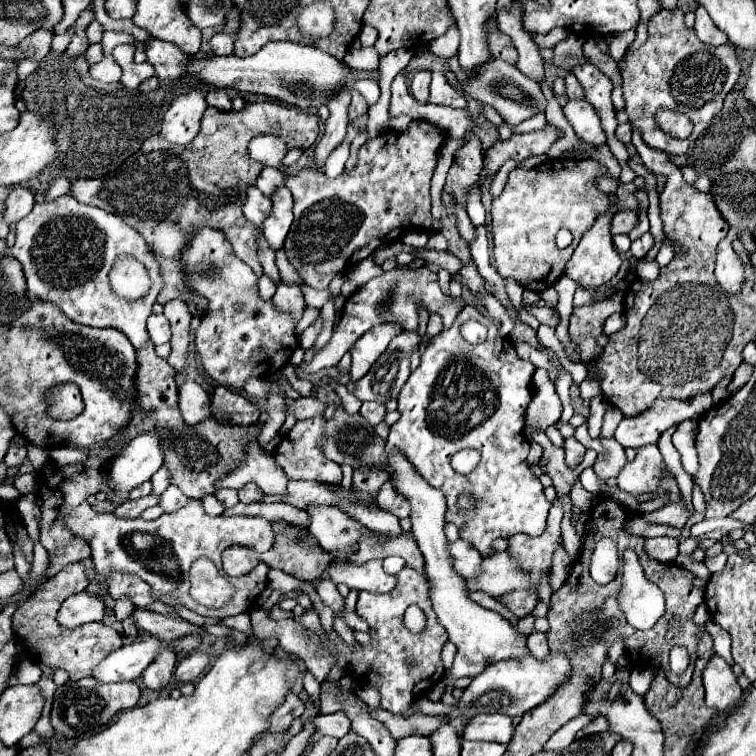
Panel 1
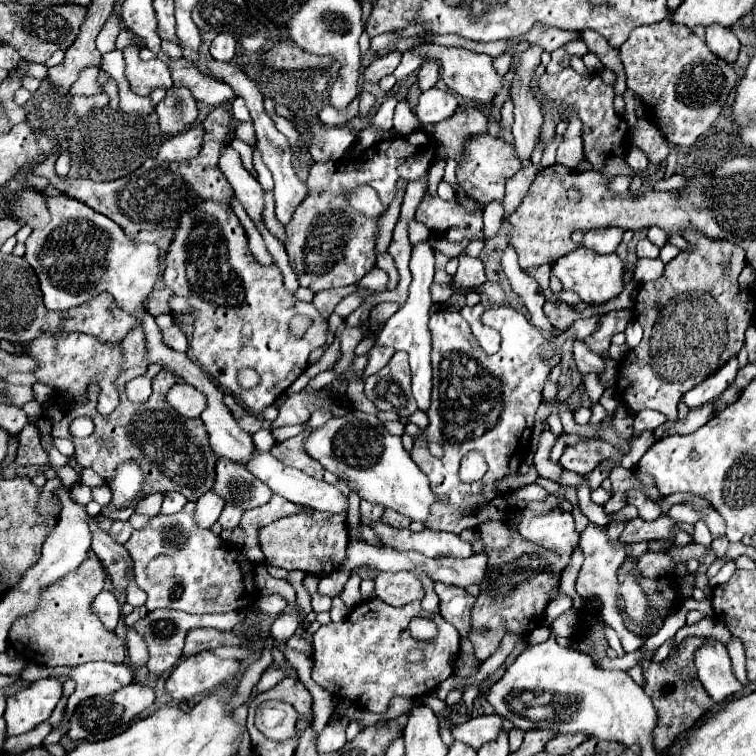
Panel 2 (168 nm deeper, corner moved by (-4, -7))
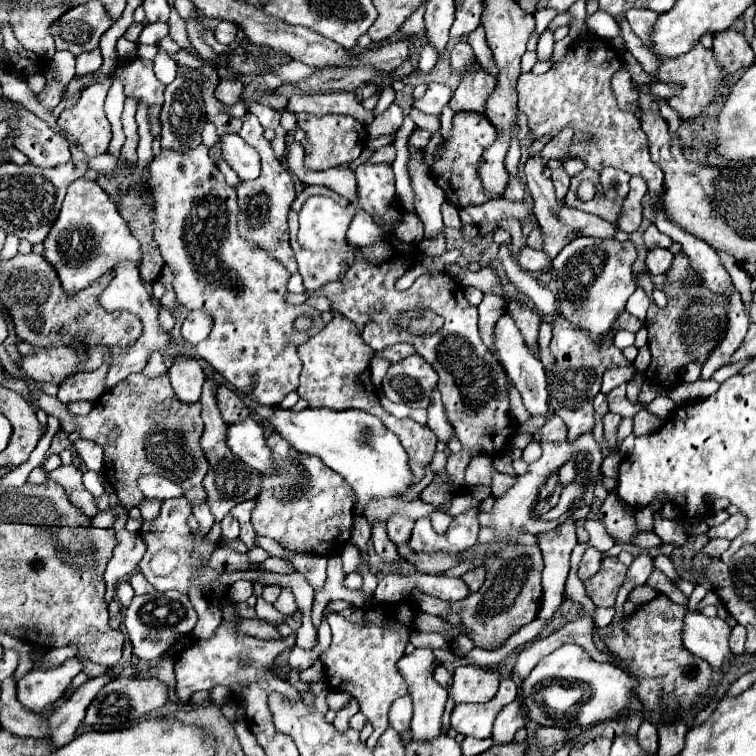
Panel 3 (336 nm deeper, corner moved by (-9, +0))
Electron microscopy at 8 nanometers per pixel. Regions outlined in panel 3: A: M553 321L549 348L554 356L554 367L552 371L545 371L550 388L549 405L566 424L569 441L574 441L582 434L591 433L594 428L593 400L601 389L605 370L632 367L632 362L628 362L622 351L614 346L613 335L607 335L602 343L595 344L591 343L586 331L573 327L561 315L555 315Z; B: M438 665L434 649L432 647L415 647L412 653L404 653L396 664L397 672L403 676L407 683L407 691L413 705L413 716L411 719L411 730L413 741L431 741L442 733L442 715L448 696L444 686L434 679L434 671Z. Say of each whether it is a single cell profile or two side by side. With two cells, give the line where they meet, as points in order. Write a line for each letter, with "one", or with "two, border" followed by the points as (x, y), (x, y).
A: one
B: one

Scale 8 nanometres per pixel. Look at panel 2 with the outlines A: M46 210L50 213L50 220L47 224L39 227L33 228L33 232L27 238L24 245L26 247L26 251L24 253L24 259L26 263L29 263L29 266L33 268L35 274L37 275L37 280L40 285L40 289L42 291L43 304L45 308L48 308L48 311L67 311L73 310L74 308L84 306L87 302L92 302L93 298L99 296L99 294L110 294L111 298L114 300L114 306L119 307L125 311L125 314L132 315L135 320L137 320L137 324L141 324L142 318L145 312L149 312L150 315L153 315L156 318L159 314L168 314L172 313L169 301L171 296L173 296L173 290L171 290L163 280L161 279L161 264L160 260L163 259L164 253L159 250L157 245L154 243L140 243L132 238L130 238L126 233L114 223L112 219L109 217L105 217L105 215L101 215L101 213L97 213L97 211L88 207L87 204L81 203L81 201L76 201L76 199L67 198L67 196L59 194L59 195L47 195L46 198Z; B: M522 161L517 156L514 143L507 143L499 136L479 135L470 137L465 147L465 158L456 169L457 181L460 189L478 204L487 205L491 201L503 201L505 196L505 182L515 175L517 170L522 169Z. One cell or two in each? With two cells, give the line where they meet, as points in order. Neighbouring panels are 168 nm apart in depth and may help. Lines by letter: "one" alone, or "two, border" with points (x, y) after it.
A: two, border (160, 278), (155, 283), (148, 298), (148, 311)
B: one

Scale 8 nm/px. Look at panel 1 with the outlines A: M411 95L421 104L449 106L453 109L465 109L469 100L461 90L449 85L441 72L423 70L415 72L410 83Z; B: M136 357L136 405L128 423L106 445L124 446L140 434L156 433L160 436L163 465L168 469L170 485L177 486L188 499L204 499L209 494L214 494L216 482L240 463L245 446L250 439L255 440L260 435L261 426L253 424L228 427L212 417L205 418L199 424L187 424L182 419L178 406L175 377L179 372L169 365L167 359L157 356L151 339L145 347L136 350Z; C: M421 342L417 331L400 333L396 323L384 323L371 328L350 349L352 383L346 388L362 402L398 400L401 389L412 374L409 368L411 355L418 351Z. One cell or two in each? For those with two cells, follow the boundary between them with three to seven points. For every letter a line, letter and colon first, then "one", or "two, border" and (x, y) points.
A: two, border (432, 73), (428, 86), (428, 102)
B: one
C: two, border (399, 332), (388, 343), (387, 347), (366, 373), (352, 382)

